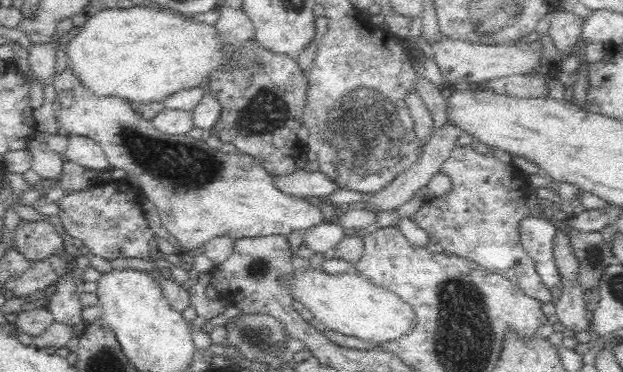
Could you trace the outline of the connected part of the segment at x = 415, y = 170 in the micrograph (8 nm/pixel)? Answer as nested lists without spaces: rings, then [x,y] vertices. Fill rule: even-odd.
[[[446,123],[442,129],[434,131],[430,141],[421,147],[421,154],[418,161],[412,167],[396,174],[396,177],[393,177],[393,180],[385,186],[384,189],[369,194],[365,199],[366,201],[363,201],[364,210],[372,214],[377,214],[377,212],[390,212],[410,201],[410,199],[416,195],[418,189],[422,189],[436,172],[441,171],[442,164],[450,155],[452,148],[456,146],[455,143],[461,135],[462,133],[458,129],[448,123]]]

